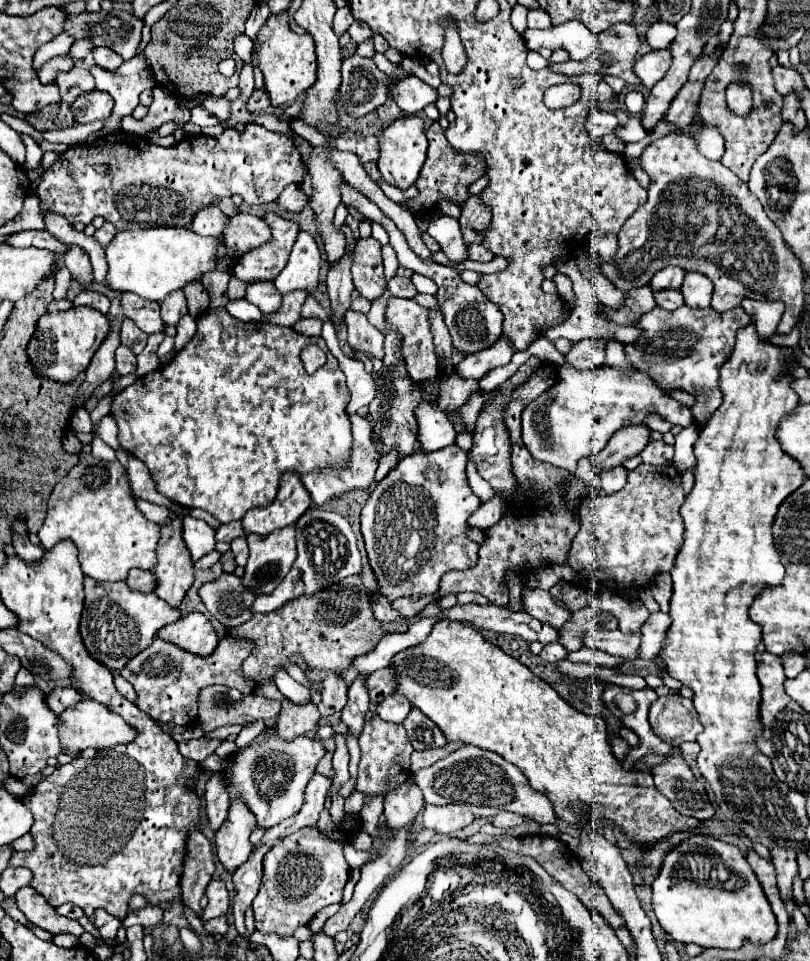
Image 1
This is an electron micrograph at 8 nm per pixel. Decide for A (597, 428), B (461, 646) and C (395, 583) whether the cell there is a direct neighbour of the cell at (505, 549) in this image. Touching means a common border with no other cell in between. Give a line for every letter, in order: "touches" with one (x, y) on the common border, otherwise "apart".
A: touches (543, 462)
B: apart
C: touches (459, 569)

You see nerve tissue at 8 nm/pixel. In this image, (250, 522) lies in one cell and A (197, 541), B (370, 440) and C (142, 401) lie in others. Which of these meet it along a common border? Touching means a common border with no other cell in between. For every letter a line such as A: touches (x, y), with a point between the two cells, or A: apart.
A: apart
B: touches (306, 490)
C: touches (275, 495)

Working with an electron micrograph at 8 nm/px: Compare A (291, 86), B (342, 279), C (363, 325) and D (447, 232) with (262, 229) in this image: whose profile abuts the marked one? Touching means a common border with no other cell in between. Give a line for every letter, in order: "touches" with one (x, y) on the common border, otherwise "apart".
A: apart
B: apart
C: apart
D: apart

